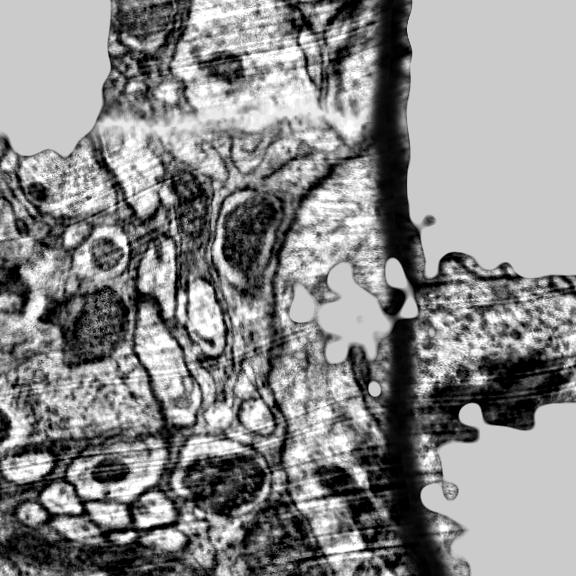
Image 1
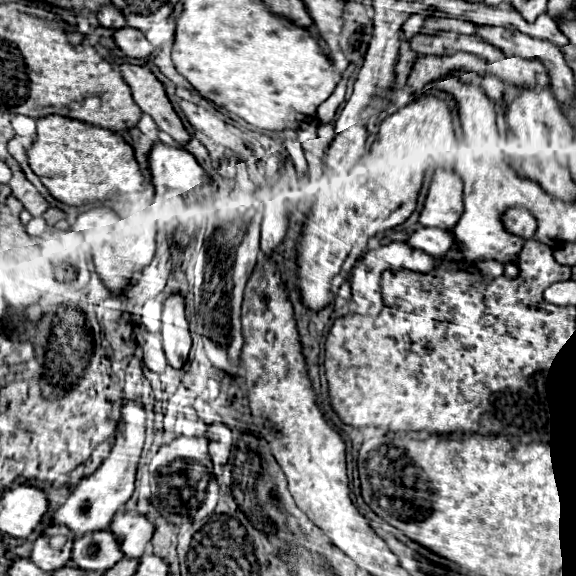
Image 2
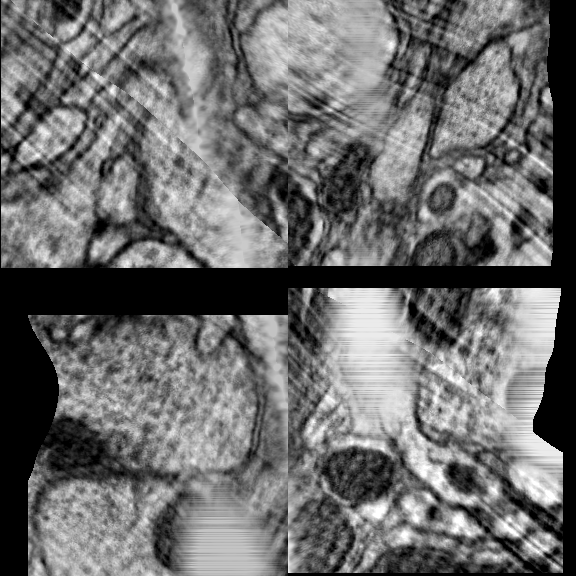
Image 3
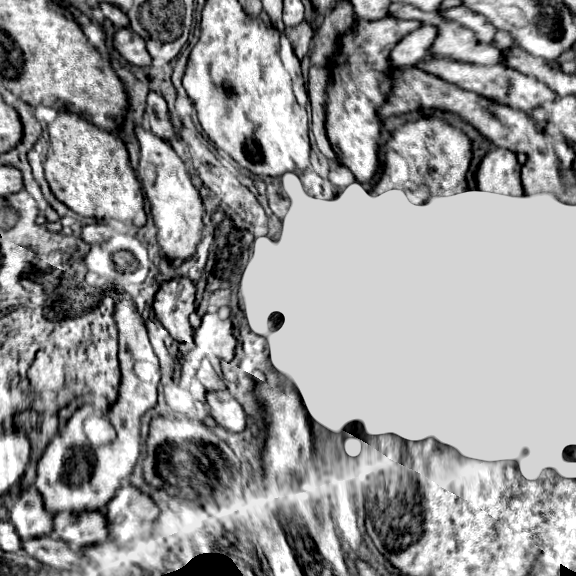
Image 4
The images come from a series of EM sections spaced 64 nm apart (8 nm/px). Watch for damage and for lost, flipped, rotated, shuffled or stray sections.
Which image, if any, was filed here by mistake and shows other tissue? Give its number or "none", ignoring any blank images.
none

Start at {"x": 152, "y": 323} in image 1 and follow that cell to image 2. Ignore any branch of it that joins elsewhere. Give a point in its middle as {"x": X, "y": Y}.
{"x": 92, "y": 503}

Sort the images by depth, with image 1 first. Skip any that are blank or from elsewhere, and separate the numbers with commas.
1, 4, 3, 2

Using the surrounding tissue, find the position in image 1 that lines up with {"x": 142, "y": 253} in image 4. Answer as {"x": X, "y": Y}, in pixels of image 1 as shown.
{"x": 119, "y": 238}

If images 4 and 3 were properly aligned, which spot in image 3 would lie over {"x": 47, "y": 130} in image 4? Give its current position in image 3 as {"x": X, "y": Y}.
{"x": 513, "y": 53}

